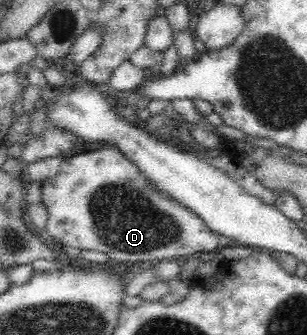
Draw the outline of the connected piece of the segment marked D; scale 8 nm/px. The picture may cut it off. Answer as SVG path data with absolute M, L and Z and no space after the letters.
M106 145L92 152L63 158L60 172L41 182L41 185L40 201L48 212L44 236L54 238L60 246L96 250L116 261L142 265L162 259L186 259L194 252L221 248L218 234L214 234L195 212L156 189L137 166L124 158L114 146Z

